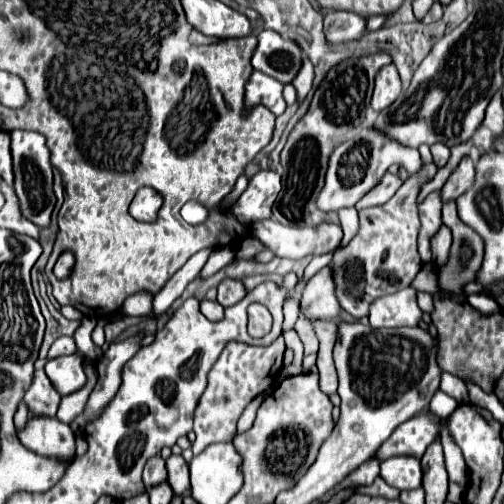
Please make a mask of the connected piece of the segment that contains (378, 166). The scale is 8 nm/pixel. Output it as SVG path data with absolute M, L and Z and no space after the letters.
M362 129L354 135L350 135L344 143L340 143L332 157L330 157L330 165L328 165L328 173L326 173L326 185L318 195L316 207L320 211L340 211L344 207L354 207L372 187L376 187L382 179L382 175L386 173L386 169L390 165L402 165L406 167L406 171L418 173L424 163L420 159L418 149L410 149L410 147L402 147L400 143L394 143L392 139L386 139L384 135L378 135L378 131L374 129Z

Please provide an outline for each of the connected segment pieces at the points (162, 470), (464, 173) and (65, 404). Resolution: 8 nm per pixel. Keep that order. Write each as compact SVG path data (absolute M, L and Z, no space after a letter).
M158 455L158 457L150 459L146 463L146 467L144 467L144 485L146 485L146 491L150 491L158 483L166 483L166 481L168 481L166 465L164 465L164 459Z
M464 157L458 167L452 171L450 179L444 183L440 195L442 195L442 203L448 203L448 201L454 201L456 197L460 197L464 191L468 191L472 185L474 185L474 175L476 175L476 169L474 169L474 161L470 157Z
M86 359L86 371L88 371L88 385L82 387L80 391L74 391L72 395L62 397L62 403L60 403L60 409L56 415L58 419L76 419L78 415L82 415L88 395L92 393L94 383L96 383L96 365L90 363L88 359Z

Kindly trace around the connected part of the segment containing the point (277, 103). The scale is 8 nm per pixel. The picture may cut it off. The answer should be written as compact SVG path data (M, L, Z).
M254 70L248 83L248 105L266 105L274 115L282 115L286 111L286 103L282 97L282 83L272 77Z

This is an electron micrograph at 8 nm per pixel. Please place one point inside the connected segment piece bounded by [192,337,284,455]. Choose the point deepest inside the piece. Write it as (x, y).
(242, 372)

